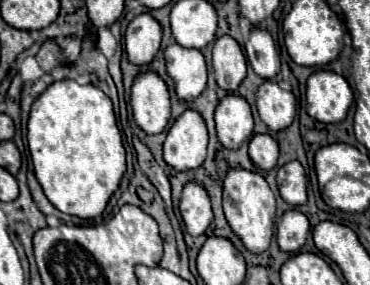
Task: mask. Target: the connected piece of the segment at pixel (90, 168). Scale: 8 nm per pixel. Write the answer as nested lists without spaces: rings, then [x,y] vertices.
[[[71,79],[51,83],[31,105],[27,121],[27,143],[35,177],[53,207],[57,207],[61,213],[81,219],[91,219],[103,213],[109,197],[117,191],[119,181],[125,173],[125,149],[121,143],[121,133],[117,129],[111,99],[99,87],[79,85]]]

